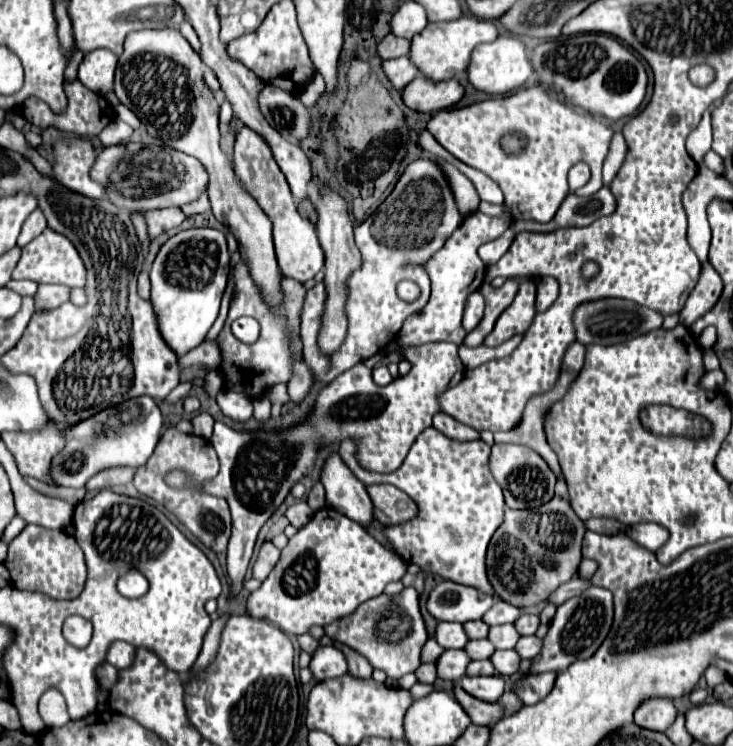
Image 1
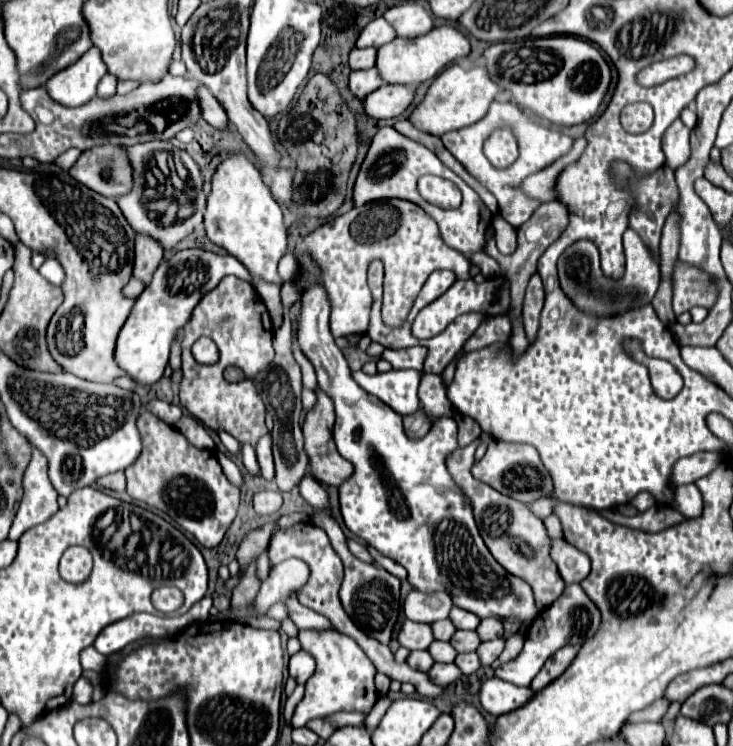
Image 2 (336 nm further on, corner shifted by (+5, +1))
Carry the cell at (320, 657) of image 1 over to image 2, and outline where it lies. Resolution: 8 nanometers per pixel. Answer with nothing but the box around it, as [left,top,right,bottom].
[288,650,316,684]

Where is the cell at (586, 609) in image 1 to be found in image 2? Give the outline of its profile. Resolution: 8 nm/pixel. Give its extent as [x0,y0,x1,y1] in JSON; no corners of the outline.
[494,584,600,686]

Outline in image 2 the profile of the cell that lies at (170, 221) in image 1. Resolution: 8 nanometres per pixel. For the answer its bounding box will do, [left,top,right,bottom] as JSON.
[134,234,164,284]

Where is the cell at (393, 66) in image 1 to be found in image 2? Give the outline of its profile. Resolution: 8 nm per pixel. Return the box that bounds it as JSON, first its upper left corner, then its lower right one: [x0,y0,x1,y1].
[350,68,384,100]

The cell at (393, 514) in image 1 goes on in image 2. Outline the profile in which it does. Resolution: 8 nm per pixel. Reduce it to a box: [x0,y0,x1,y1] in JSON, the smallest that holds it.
[304,388,354,488]

